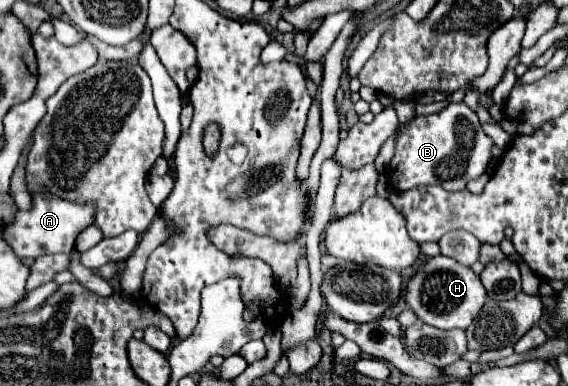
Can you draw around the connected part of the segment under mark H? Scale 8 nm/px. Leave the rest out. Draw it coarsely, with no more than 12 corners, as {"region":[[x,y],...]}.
{"region":[[435,256],[403,296],[419,320],[465,330],[487,292],[471,268]]}

